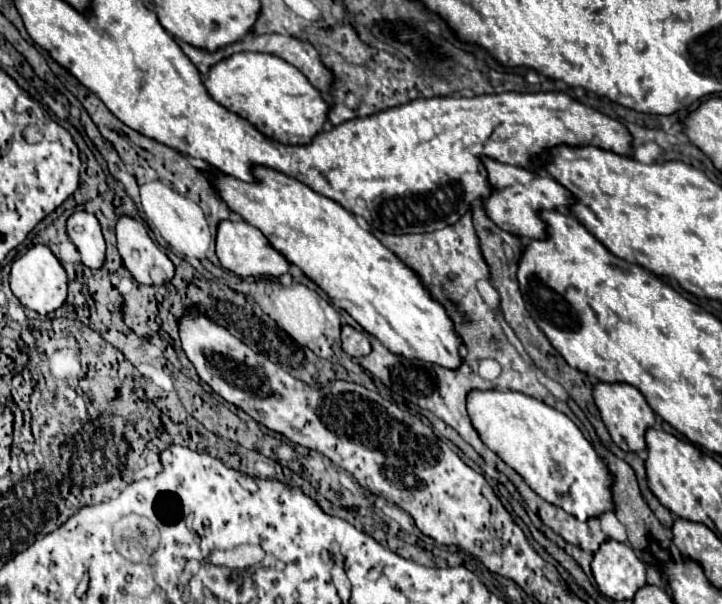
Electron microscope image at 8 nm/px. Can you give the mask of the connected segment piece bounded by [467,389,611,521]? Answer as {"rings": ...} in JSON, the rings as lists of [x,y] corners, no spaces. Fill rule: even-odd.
{"rings":[[[469,391],[467,415],[481,441],[495,451],[545,501],[577,519],[611,511],[611,473],[579,427],[557,409],[517,391]]]}

